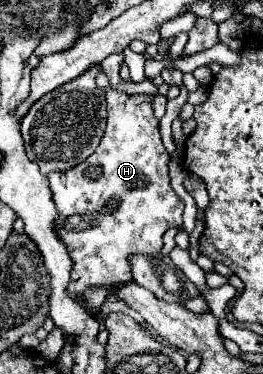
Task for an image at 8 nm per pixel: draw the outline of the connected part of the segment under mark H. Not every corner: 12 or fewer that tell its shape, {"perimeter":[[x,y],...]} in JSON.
{"perimeter":[[115,91],[81,165],[49,175],[69,293],[133,281],[183,225],[155,95]]}

